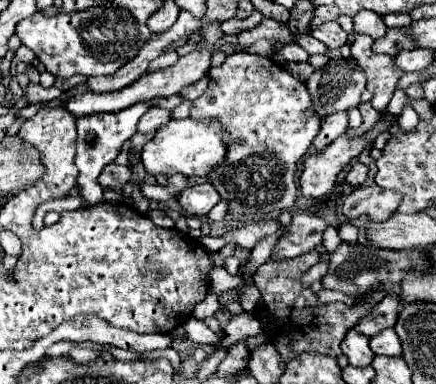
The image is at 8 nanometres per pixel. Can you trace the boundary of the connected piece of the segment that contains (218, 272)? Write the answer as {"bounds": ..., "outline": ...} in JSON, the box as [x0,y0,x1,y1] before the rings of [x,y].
{"bounds":[209,267,246,295],"outline":[[[213,267],[209,272],[210,289],[219,295],[234,289],[246,279],[243,273],[232,276],[223,267]]]}

